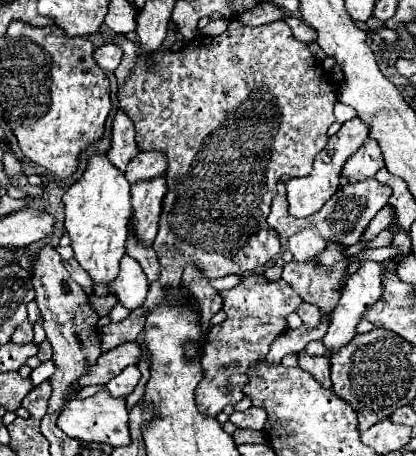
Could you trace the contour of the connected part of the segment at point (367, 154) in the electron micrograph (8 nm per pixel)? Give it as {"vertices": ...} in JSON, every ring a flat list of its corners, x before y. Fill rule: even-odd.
{"vertices":[[367,137,367,141,363,141,363,145,345,163,341,177,349,183,355,183,355,181,373,177,383,167,385,167,385,161,383,161,379,143,373,137]]}

